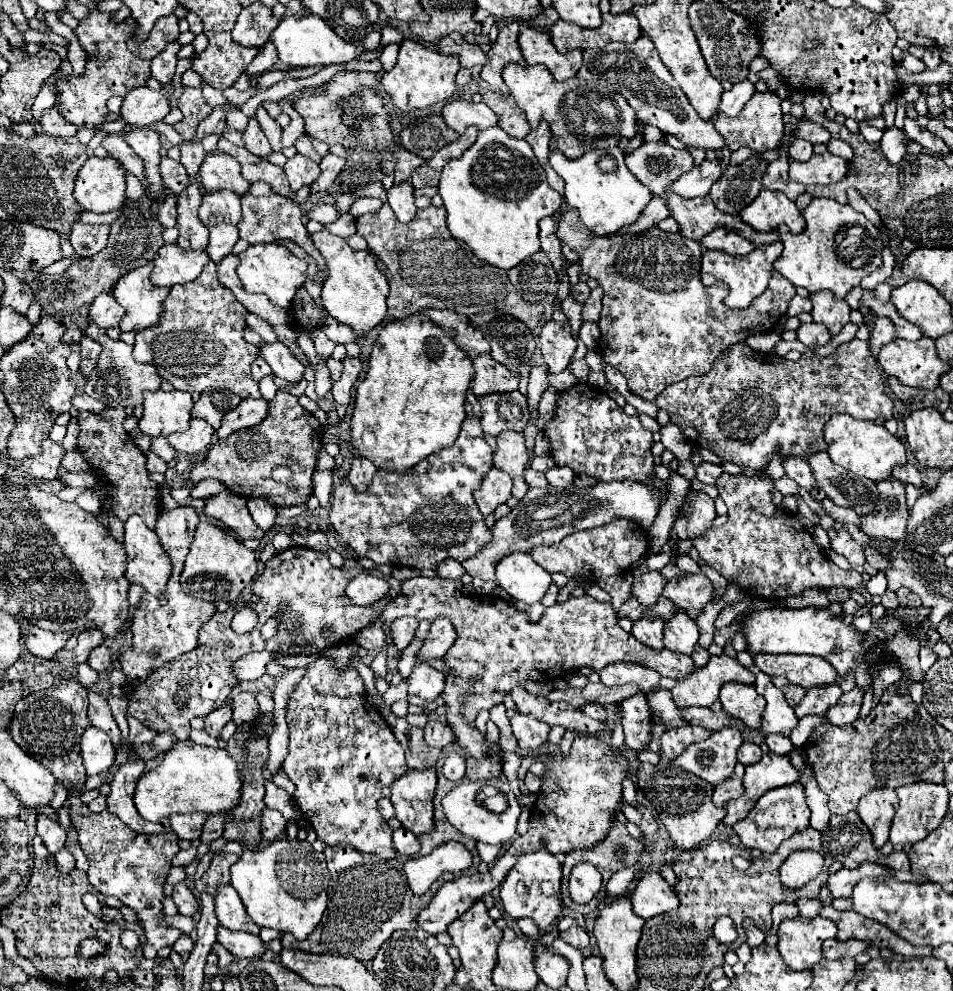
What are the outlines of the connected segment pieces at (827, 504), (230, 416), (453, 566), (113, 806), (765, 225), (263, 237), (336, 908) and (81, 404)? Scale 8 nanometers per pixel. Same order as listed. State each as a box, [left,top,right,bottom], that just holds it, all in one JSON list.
[[821,497,859,525],[215,397,269,439],[435,559,463,579],[107,761,169,833],[739,189,805,235],[237,181,327,283],[283,847,439,961],[71,393,103,413]]

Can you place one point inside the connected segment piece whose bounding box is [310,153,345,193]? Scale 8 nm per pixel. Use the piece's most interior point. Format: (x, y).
(331, 166)

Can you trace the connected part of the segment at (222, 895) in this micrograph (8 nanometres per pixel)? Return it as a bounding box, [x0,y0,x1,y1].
[215,885,259,935]

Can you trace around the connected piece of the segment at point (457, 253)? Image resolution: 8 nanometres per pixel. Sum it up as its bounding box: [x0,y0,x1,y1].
[355,203,543,329]

